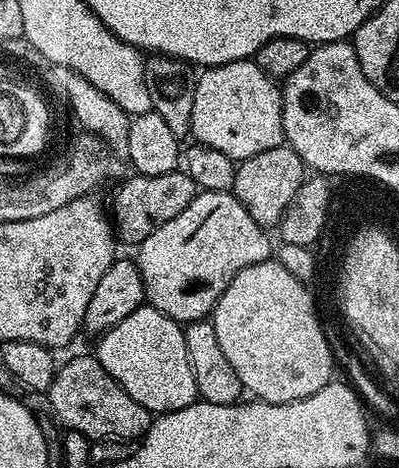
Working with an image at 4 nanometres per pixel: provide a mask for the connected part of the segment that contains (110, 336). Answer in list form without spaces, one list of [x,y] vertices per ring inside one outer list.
[[[147,304],[139,306],[126,320],[99,335],[94,357],[142,408],[153,415],[169,414],[197,401],[194,372],[186,356],[186,340],[181,323]]]

